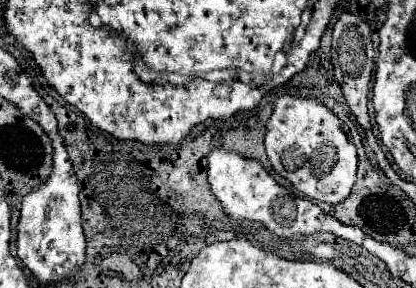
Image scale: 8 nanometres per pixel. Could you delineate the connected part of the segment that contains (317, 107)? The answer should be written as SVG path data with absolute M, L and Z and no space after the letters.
M283 95L267 121L265 153L273 171L285 177L311 201L337 205L351 193L357 173L357 149L349 143L343 123L319 101Z

